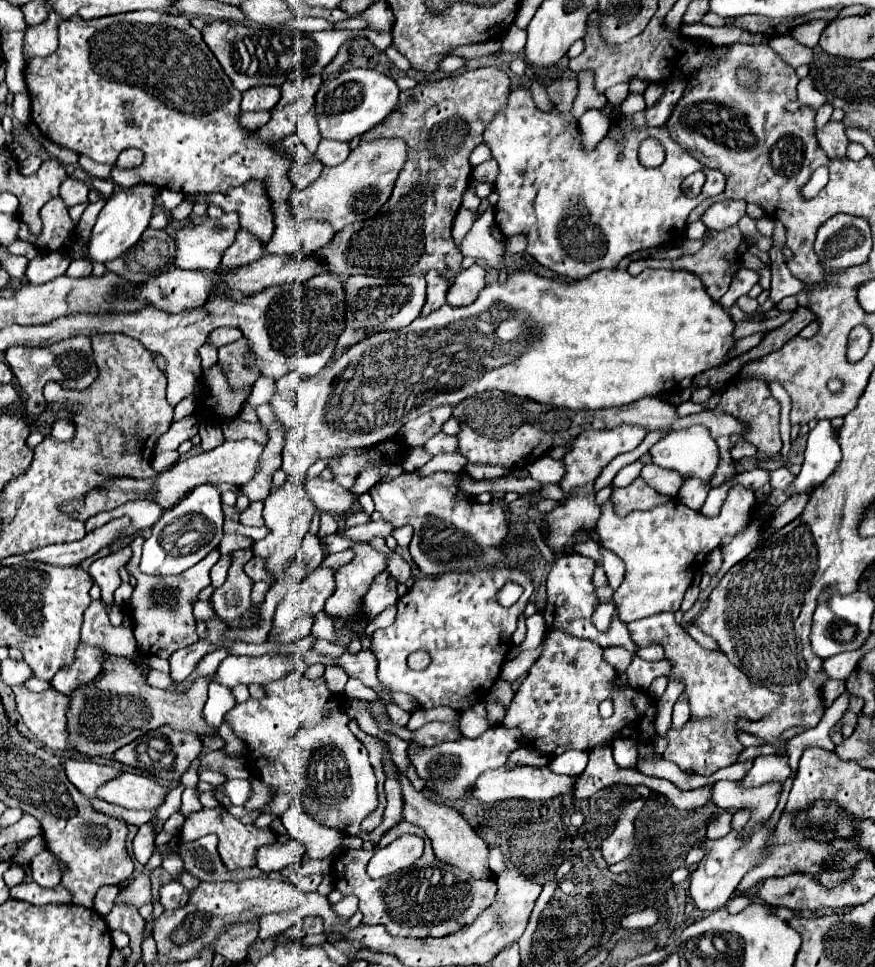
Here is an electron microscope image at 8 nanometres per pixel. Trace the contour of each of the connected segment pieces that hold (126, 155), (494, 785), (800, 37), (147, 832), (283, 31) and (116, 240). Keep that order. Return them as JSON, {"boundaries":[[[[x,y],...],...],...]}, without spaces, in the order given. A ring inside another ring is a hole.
{"boundaries":[[[[129,148],[121,152],[117,160],[119,168],[131,169],[139,166],[143,162],[144,154],[137,148]]],[[[516,766],[516,768],[496,768],[484,772],[478,782],[476,790],[472,792],[474,798],[480,802],[498,802],[498,800],[510,800],[510,798],[524,798],[524,800],[554,800],[562,796],[572,796],[574,786],[578,782],[578,776],[560,776],[552,774],[548,768],[534,768],[534,766]]],[[[813,20],[792,30],[792,36],[800,44],[813,48],[819,42],[820,36],[830,21]]],[[[144,824],[138,828],[134,840],[132,840],[132,850],[134,850],[134,856],[138,862],[146,864],[154,852],[154,828],[152,824]]],[[[208,22],[202,28],[202,38],[208,48],[214,52],[218,62],[222,64],[224,72],[230,76],[234,86],[244,92],[252,86],[272,84],[282,86],[286,80],[292,78],[308,78],[312,74],[322,74],[322,70],[332,62],[338,54],[340,46],[348,38],[365,36],[373,45],[384,52],[392,43],[390,32],[376,32],[364,30],[330,30],[330,32],[306,32],[296,26],[260,26],[250,28],[242,24],[228,24],[228,22]]],[[[150,184],[132,186],[128,190],[116,192],[106,202],[106,206],[102,208],[102,212],[100,212],[100,216],[98,216],[98,220],[96,220],[94,228],[92,228],[90,240],[88,240],[88,254],[90,254],[92,262],[106,264],[110,260],[116,260],[140,240],[142,232],[148,228],[148,222],[150,222],[152,210],[154,210],[154,194],[156,194],[156,190],[158,188],[150,186]]]]}

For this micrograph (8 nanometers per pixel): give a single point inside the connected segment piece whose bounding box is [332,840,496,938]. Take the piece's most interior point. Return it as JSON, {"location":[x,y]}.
{"location":[431,899]}

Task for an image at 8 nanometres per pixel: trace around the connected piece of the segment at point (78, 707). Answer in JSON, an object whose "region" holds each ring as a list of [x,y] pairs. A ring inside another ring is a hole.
{"region":[[[104,652],[100,674],[68,694],[68,744],[80,754],[100,758],[104,754],[114,754],[118,748],[126,746],[138,736],[164,724],[176,730],[196,730],[200,736],[212,734],[212,730],[202,720],[208,680],[208,676],[200,676],[184,692],[176,692],[172,688],[160,690],[146,682],[142,670],[134,660]]]}

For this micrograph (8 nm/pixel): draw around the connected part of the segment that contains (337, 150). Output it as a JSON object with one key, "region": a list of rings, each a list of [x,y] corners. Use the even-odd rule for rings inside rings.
{"region":[[[322,140],[316,150],[316,160],[324,162],[326,166],[336,166],[348,158],[348,152],[350,152],[350,142]]]}

